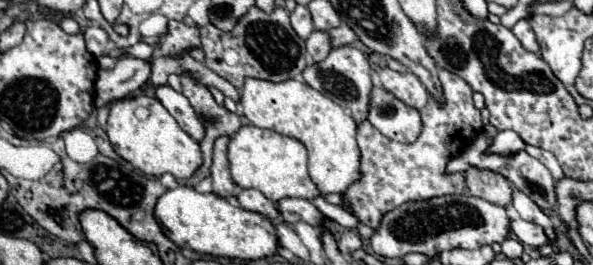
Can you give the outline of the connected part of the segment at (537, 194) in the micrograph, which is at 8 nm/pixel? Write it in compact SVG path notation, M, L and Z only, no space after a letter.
M522 150L508 158L480 156L478 164L504 174L514 186L518 186L518 190L524 190L524 194L528 194L532 202L536 202L544 212L556 210L554 178L548 168L540 160L532 158L528 152Z

